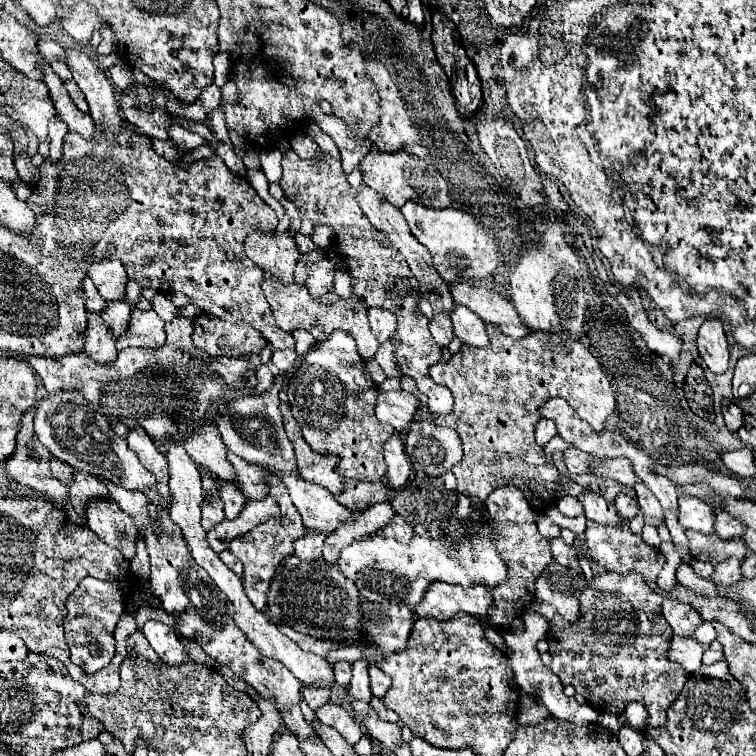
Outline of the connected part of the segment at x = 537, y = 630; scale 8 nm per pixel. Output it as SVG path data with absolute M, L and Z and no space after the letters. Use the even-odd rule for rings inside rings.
M525 614L523 616L523 632L513 632L513 630L507 630L503 632L503 640L505 640L505 646L507 646L507 652L505 656L509 658L511 662L511 668L515 672L515 680L519 684L519 688L529 694L531 698L537 698L543 702L543 706L551 712L551 716L555 718L561 718L561 720L567 720L567 722L573 722L573 724L591 724L597 720L599 712L595 708L591 708L589 704L577 704L575 700L567 698L563 694L563 684L561 680L541 662L539 658L539 652L537 652L537 642L541 638L545 638L547 634L547 628L549 628L549 622L541 616L541 614Z

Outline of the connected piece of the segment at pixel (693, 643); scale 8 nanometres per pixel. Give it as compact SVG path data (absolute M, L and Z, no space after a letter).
M675 636L669 640L669 650L667 650L667 658L671 662L681 664L689 674L693 674L699 666L701 666L701 644L695 638L681 638Z

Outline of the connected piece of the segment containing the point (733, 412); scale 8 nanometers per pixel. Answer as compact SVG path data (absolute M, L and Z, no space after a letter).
M733 403L723 407L723 416L726 427L731 430L731 432L737 432L743 424L743 412L739 406L735 406Z

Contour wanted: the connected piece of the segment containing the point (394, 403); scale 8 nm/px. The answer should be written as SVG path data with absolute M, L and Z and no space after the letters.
M399 390L399 392L379 392L375 416L381 422L391 424L397 432L403 432L415 420L417 408L419 408L419 400L411 392L403 392L403 390Z

